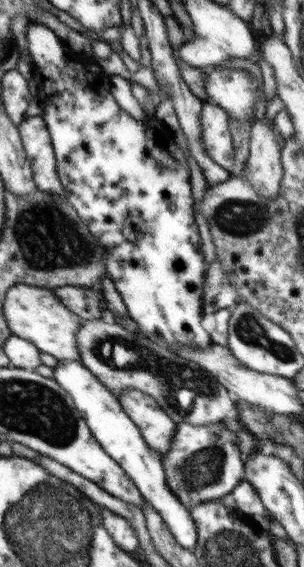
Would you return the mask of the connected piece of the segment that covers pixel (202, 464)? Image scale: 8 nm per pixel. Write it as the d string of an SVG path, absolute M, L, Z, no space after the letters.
M177 423L173 439L170 450L161 457L161 463L170 492L174 492L190 512L199 504L230 494L244 480L245 466L239 439L225 423L204 426Z

